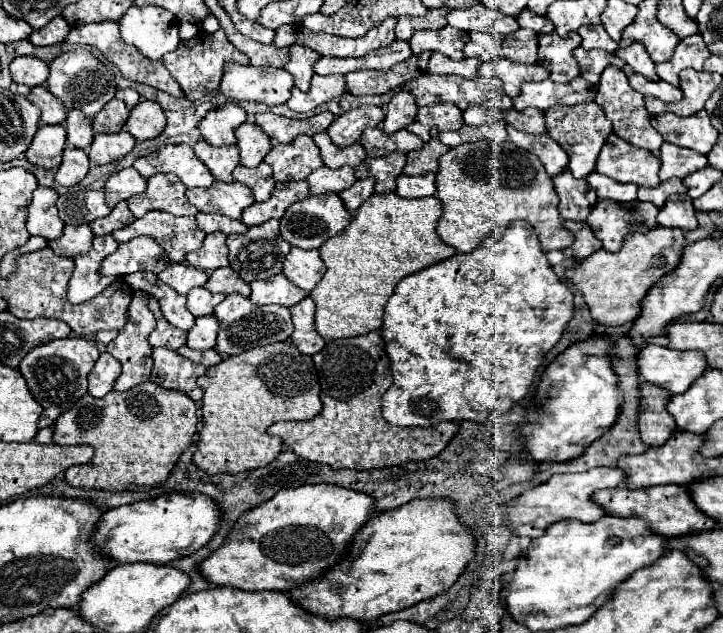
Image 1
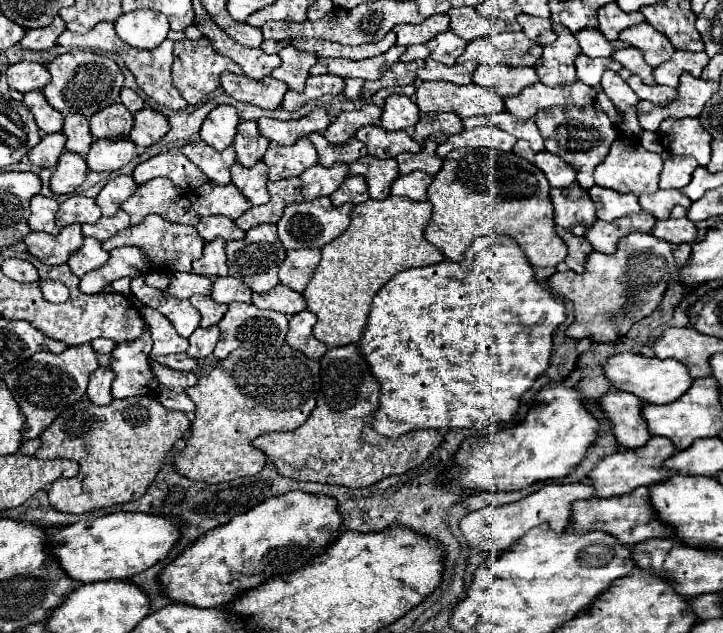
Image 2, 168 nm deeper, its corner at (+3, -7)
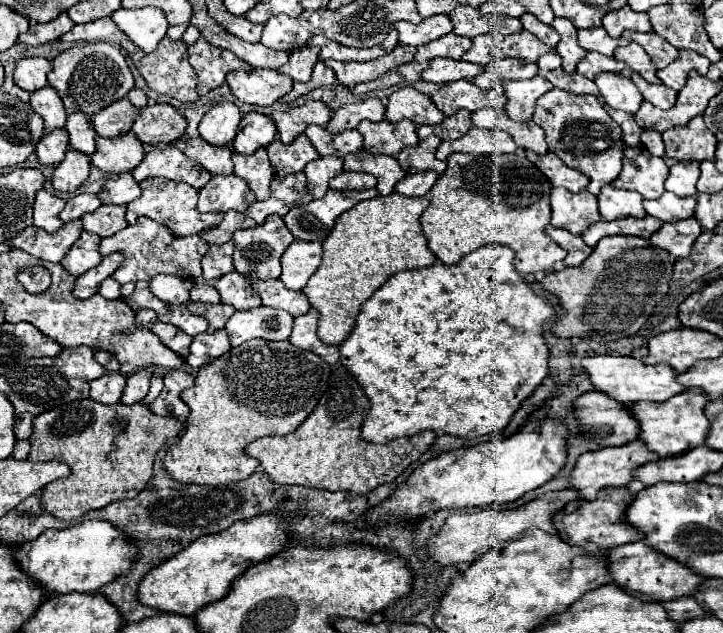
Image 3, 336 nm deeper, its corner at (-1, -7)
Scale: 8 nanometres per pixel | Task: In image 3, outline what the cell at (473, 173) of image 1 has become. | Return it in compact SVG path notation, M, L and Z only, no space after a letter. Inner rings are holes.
M452 153L448 157L448 169L438 177L432 191L428 193L430 207L422 215L422 229L428 239L428 247L432 253L446 265L458 263L470 251L488 245L502 243L508 245L520 263L516 269L520 275L530 275L536 271L550 271L556 261L566 257L566 251L544 235L546 225L550 223L550 183L540 169L530 163L522 153L512 155L468 155L468 153Z

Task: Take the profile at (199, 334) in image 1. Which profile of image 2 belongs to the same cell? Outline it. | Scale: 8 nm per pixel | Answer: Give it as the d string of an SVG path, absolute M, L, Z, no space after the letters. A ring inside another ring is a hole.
M210 327L210 329L196 329L192 335L190 335L190 347L188 347L188 355L192 359L204 359L208 355L212 355L214 347L216 347L216 341L218 341L218 327Z

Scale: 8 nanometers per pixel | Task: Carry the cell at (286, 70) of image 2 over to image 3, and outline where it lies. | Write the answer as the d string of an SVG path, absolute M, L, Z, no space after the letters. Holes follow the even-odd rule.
M302 47L290 53L290 59L286 65L282 65L278 71L282 75L292 77L294 81L308 81L312 75L312 67L316 65L320 55L320 47Z

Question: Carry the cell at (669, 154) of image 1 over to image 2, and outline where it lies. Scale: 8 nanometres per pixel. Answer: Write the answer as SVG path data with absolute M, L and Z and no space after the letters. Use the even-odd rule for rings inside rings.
M670 155L664 161L664 169L660 173L660 189L682 189L690 183L694 169L698 167L696 159Z

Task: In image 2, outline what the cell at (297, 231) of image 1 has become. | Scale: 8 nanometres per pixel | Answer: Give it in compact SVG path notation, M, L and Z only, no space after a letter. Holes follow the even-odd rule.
M318 197L314 201L304 201L298 205L290 205L284 209L282 219L278 225L278 237L286 249L300 249L300 247L318 247L322 249L326 243L334 241L342 231L346 231L350 223L350 211L352 203L344 203L340 207L334 207L330 197Z

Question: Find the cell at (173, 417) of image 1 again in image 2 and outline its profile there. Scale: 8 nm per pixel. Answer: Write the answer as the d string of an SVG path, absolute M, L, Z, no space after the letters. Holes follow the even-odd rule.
M128 397L128 399L114 399L110 405L94 405L90 399L80 399L72 407L68 407L64 413L60 413L50 427L40 435L40 449L36 451L36 457L40 459L72 459L80 465L80 471L72 479L60 479L54 481L48 497L50 505L56 511L62 513L74 513L82 515L88 511L128 503L134 499L140 499L140 495L146 493L152 479L162 467L162 461L166 453L172 449L172 445L190 429L190 419L184 413L168 411L152 397Z

